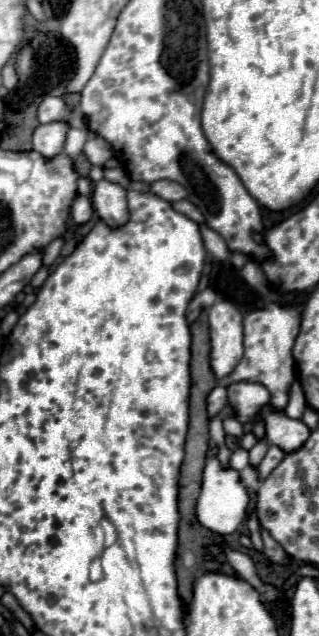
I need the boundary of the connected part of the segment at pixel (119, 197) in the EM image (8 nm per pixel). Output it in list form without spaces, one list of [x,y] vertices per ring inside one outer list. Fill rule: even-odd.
[[[99,180],[95,182],[93,188],[93,208],[99,218],[103,218],[111,226],[119,226],[127,222],[127,192],[123,186],[109,182],[109,180]]]

